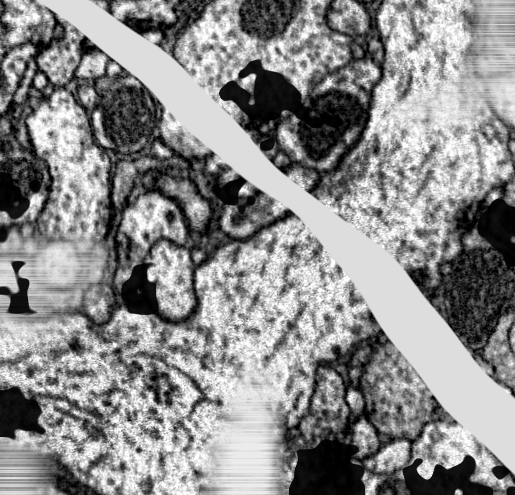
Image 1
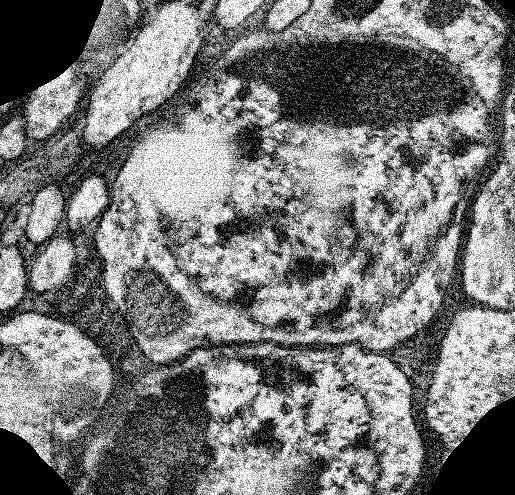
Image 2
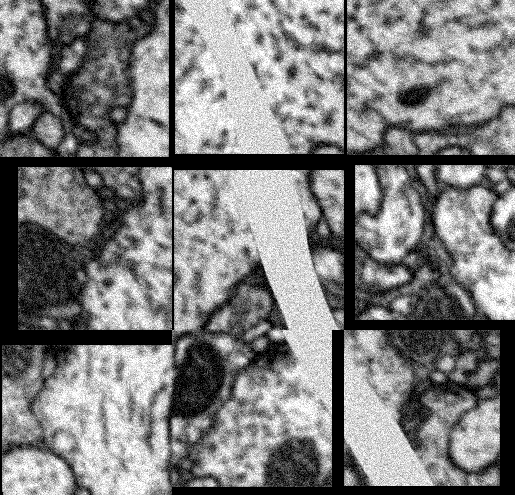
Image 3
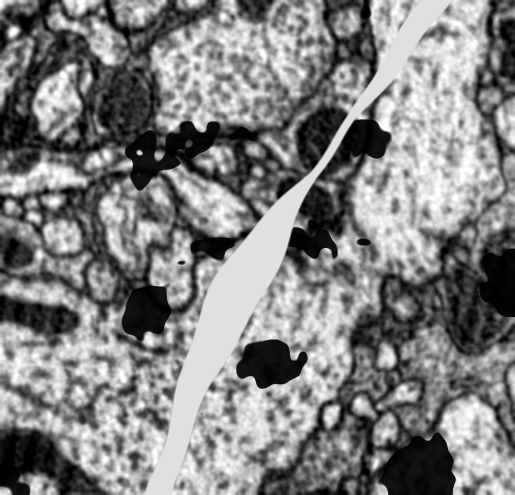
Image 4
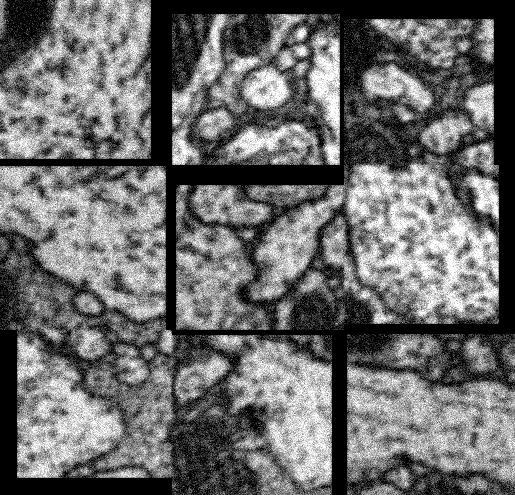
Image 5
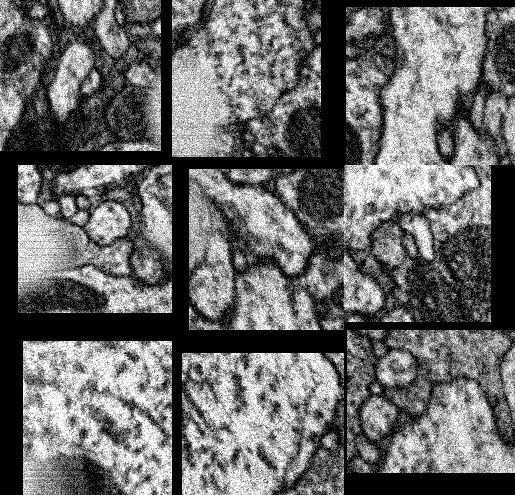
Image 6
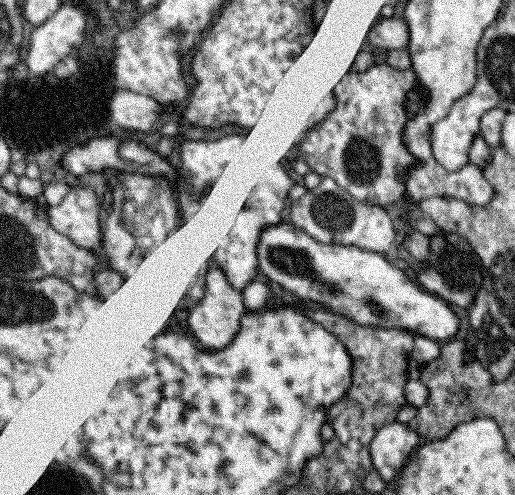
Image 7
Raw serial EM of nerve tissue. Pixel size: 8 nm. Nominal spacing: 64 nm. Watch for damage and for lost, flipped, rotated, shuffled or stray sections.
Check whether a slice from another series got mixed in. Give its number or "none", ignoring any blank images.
2

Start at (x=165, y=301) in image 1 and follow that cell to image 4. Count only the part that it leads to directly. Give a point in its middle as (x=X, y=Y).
(x=171, y=278)

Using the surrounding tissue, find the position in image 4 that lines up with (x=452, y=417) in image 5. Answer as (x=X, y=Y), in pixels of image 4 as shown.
(x=426, y=55)

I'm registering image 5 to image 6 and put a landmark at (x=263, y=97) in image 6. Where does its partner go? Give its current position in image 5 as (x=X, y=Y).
(x=379, y=277)

